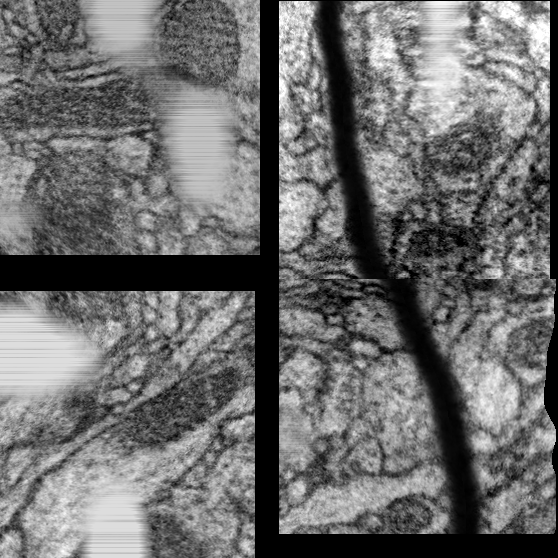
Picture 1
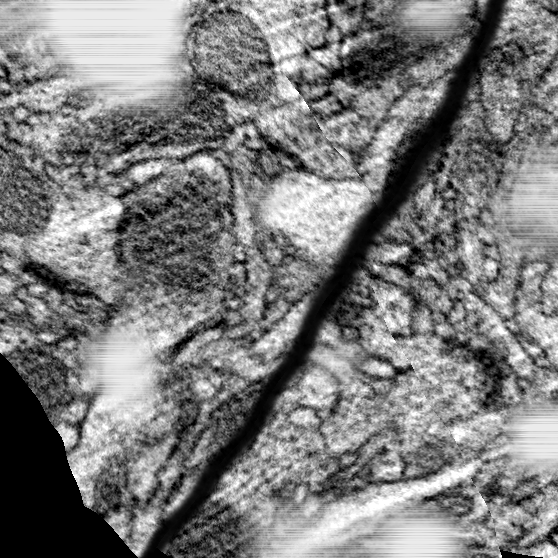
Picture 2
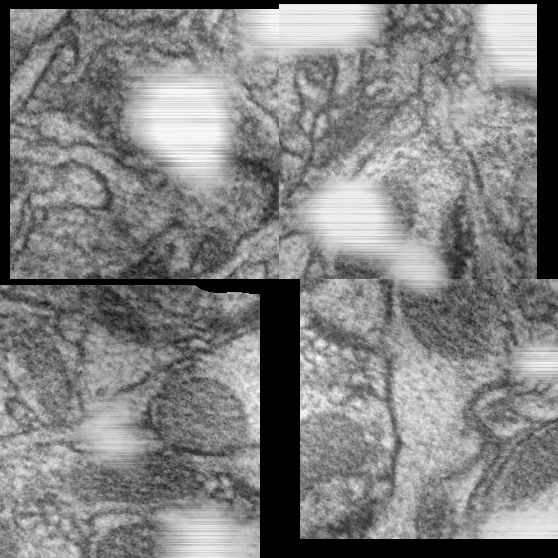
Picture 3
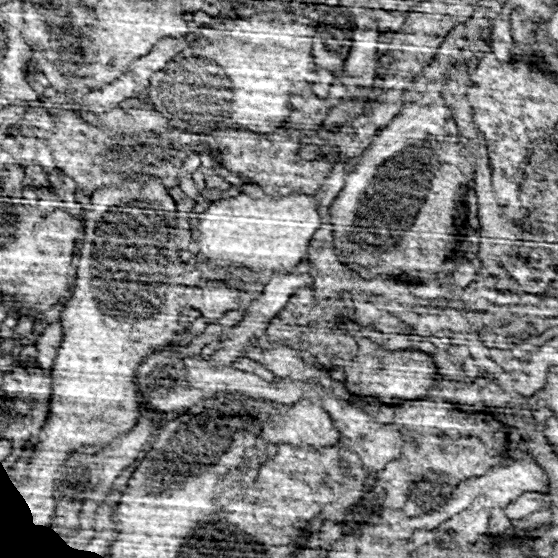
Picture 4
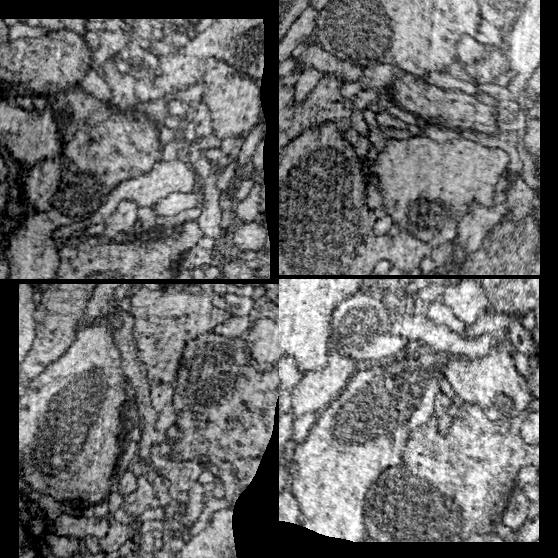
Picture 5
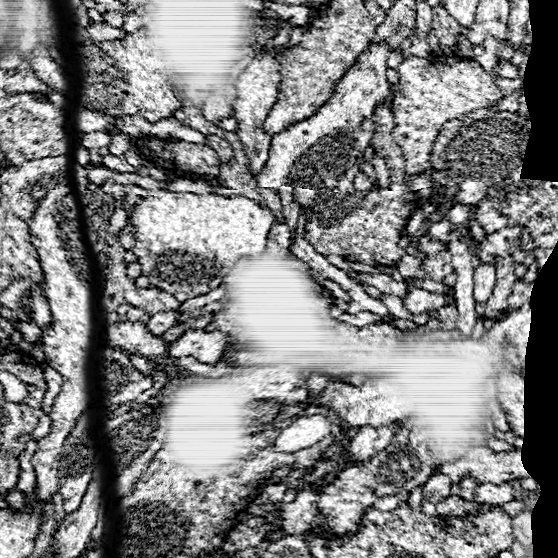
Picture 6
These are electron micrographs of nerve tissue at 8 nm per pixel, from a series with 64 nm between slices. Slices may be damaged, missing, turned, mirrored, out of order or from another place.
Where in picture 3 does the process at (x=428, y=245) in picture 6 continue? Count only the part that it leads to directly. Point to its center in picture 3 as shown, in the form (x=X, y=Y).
(x=210, y=16)

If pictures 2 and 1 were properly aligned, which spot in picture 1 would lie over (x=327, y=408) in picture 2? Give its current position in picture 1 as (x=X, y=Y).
(x=311, y=388)

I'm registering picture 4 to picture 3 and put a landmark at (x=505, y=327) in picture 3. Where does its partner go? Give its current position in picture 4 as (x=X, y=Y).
(x=179, y=287)

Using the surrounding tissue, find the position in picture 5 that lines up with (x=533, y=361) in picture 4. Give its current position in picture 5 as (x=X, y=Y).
(x=188, y=54)

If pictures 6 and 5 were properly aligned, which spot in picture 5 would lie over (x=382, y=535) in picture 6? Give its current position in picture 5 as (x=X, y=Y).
(x=77, y=264)

